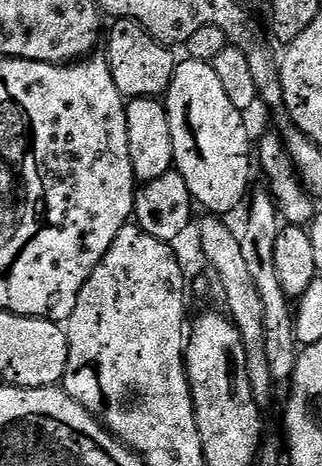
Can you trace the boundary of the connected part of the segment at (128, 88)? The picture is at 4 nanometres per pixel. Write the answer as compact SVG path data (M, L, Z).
M117 19L112 29L107 29L106 40L108 36L108 65L110 74L114 78L114 86L128 100L137 100L138 98L160 98L167 93L172 75L176 73L178 56L175 56L173 49L166 44L158 43L148 31L138 22L133 20Z

